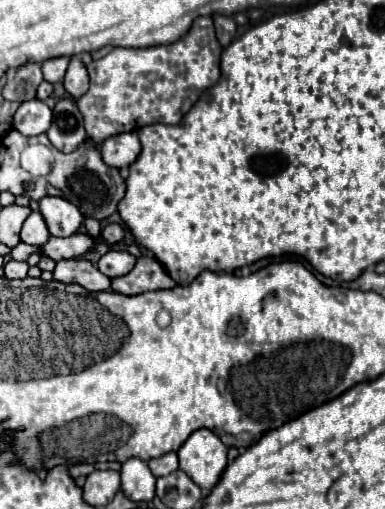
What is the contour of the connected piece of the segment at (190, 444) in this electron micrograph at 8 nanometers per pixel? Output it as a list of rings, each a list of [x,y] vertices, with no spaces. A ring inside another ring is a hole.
[[[196,430],[178,450],[180,470],[186,472],[204,492],[210,492],[222,478],[228,464],[228,448],[208,430]]]

